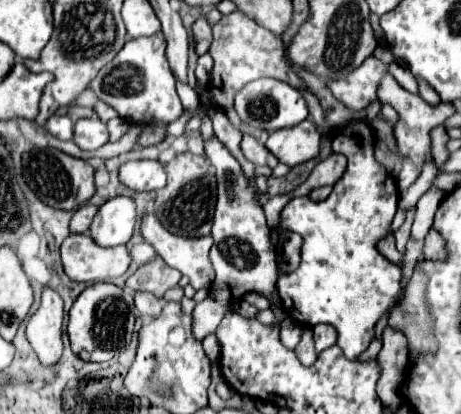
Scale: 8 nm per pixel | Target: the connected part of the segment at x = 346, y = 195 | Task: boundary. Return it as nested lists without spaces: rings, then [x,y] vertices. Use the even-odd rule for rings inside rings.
[[[350,122],[340,128],[332,140],[332,148],[348,158],[348,168],[334,184],[332,194],[322,202],[314,202],[308,196],[296,196],[280,214],[280,226],[300,234],[304,244],[300,266],[292,274],[278,274],[276,288],[282,298],[282,308],[294,322],[302,322],[306,326],[334,326],[338,332],[338,346],[342,348],[344,356],[348,360],[356,360],[374,338],[374,324],[386,310],[394,306],[400,292],[400,268],[376,250],[376,242],[390,234],[390,224],[398,208],[398,188],[384,166],[374,160],[374,136],[366,122]]]

